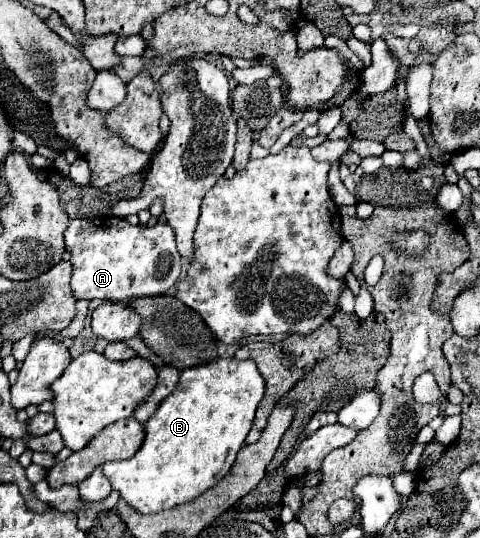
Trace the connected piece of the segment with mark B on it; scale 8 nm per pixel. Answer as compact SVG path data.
M219 357L213 363L183 369L173 393L145 423L145 439L139 451L127 461L105 463L103 473L113 489L141 513L159 513L191 501L219 483L231 469L251 429L263 391L265 381L253 361Z

